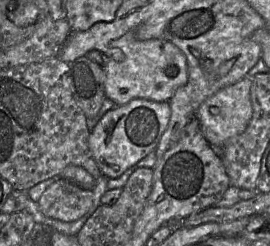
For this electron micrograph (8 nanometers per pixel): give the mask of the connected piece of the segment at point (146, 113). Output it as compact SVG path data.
M132 99L127 104L107 111L92 129L88 146L103 175L108 179L120 177L150 152L155 151L170 120L168 102Z

